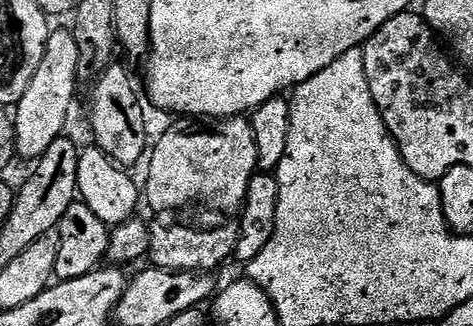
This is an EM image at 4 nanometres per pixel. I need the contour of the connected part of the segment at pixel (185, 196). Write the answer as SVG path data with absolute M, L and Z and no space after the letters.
M219 119L211 125L208 129L203 129L200 133L178 133L177 130L171 129L159 142L154 142L153 148L149 153L149 160L147 165L147 189L145 185L145 201L155 208L154 212L159 215L168 215L174 209L187 209L190 205L204 205L207 209L212 209L215 213L235 213L238 214L242 210L245 203L245 195L249 191L249 183L255 177L259 164L257 163L257 139L253 139L253 127L250 120L247 119Z

